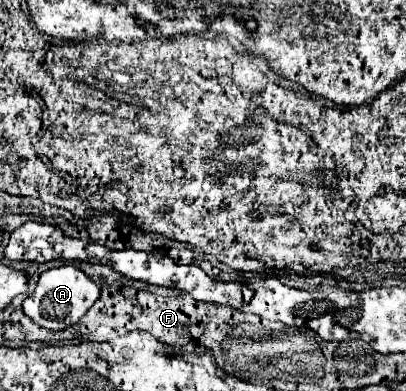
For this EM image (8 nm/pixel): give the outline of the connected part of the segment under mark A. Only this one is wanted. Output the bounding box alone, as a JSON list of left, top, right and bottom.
[23,263,101,331]

